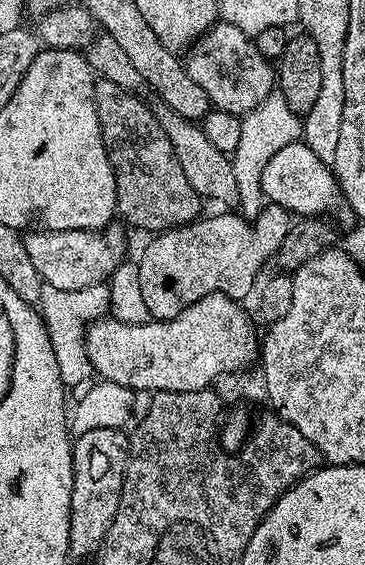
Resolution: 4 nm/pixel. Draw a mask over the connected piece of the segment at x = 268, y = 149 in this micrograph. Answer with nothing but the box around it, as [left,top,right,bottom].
[232,90,303,221]

